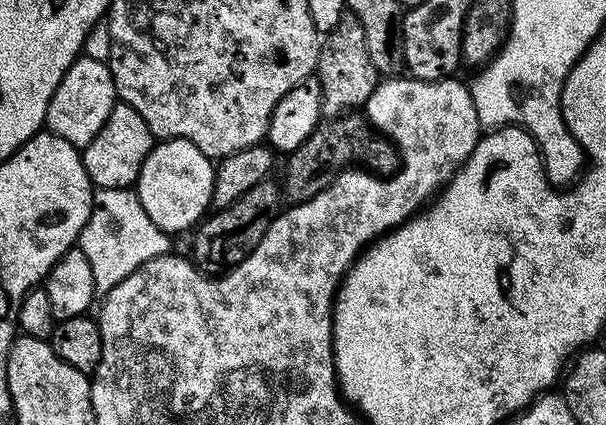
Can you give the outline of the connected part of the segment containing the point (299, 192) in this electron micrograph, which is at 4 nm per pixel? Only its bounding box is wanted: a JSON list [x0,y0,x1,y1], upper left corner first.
[281,111,399,205]

